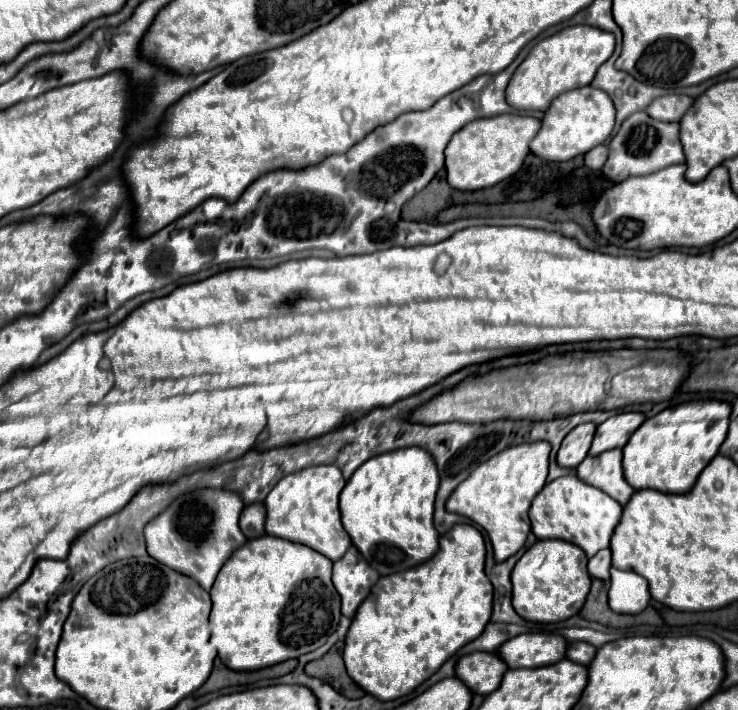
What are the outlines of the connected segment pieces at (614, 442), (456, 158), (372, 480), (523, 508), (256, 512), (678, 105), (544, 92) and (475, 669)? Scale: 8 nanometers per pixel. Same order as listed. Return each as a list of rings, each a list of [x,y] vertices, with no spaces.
[[[620,412],[616,416],[610,416],[606,422],[598,424],[594,442],[590,448],[590,456],[598,456],[612,448],[622,448],[628,438],[634,434],[634,430],[644,422],[644,414],[640,412]]]
[[[498,114],[490,118],[476,118],[458,130],[444,150],[446,180],[458,190],[480,190],[494,186],[516,174],[526,158],[528,144],[536,136],[540,120],[520,114]]]
[[[420,448],[370,458],[340,492],[342,524],[352,544],[380,576],[414,568],[438,552],[438,532],[432,524],[438,470],[434,458]]]
[[[518,444],[514,448],[506,448],[490,460],[482,462],[450,496],[446,502],[446,510],[454,514],[462,514],[482,526],[492,542],[494,558],[504,562],[512,554],[516,554],[530,532],[528,510],[534,496],[544,488],[548,476],[548,454],[550,444]]]
[[[250,504],[242,510],[240,516],[240,528],[246,538],[258,538],[264,536],[264,520],[266,520],[266,508],[264,504]]]
[[[666,94],[656,98],[652,104],[648,104],[646,114],[660,122],[680,122],[680,118],[686,114],[694,100],[690,96],[682,94]]]
[[[568,26],[556,34],[540,40],[530,50],[526,60],[516,68],[512,80],[506,88],[506,100],[516,110],[546,110],[558,94],[580,88],[580,86],[588,86],[594,78],[594,72],[598,70],[598,64],[604,64],[612,56],[612,52],[614,52],[614,34],[610,34],[606,30],[598,30],[594,26]]]
[[[472,652],[458,660],[456,678],[466,684],[466,688],[474,694],[490,694],[494,692],[508,666],[500,660],[498,654],[490,652]]]

